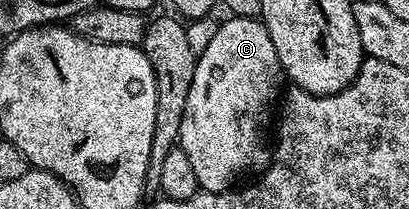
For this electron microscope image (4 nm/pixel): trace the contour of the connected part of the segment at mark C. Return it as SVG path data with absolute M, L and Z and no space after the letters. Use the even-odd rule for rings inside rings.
M229 16L227 20L213 31L204 50L199 50L194 67L194 83L190 83L190 96L186 98L186 115L182 115L178 142L179 148L186 151L201 190L205 193L227 193L248 168L255 171L268 168L270 130L274 125L274 110L282 97L278 51L274 51L274 39L270 39L270 31L266 31L263 21L254 17L234 16Z

